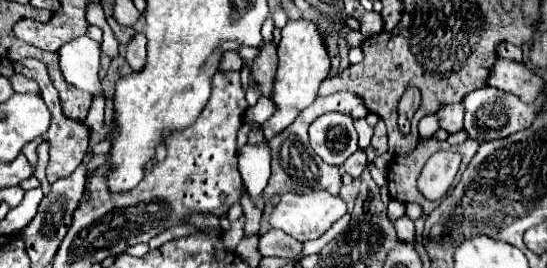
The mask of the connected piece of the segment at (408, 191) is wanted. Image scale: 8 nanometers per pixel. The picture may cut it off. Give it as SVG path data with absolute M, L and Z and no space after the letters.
M426 139L420 141L418 147L406 155L396 155L392 163L388 165L388 191L390 197L402 203L416 201L422 205L424 215L432 211L432 201L428 201L420 191L418 191L418 175L428 161L432 153L442 149L442 141L438 139Z

